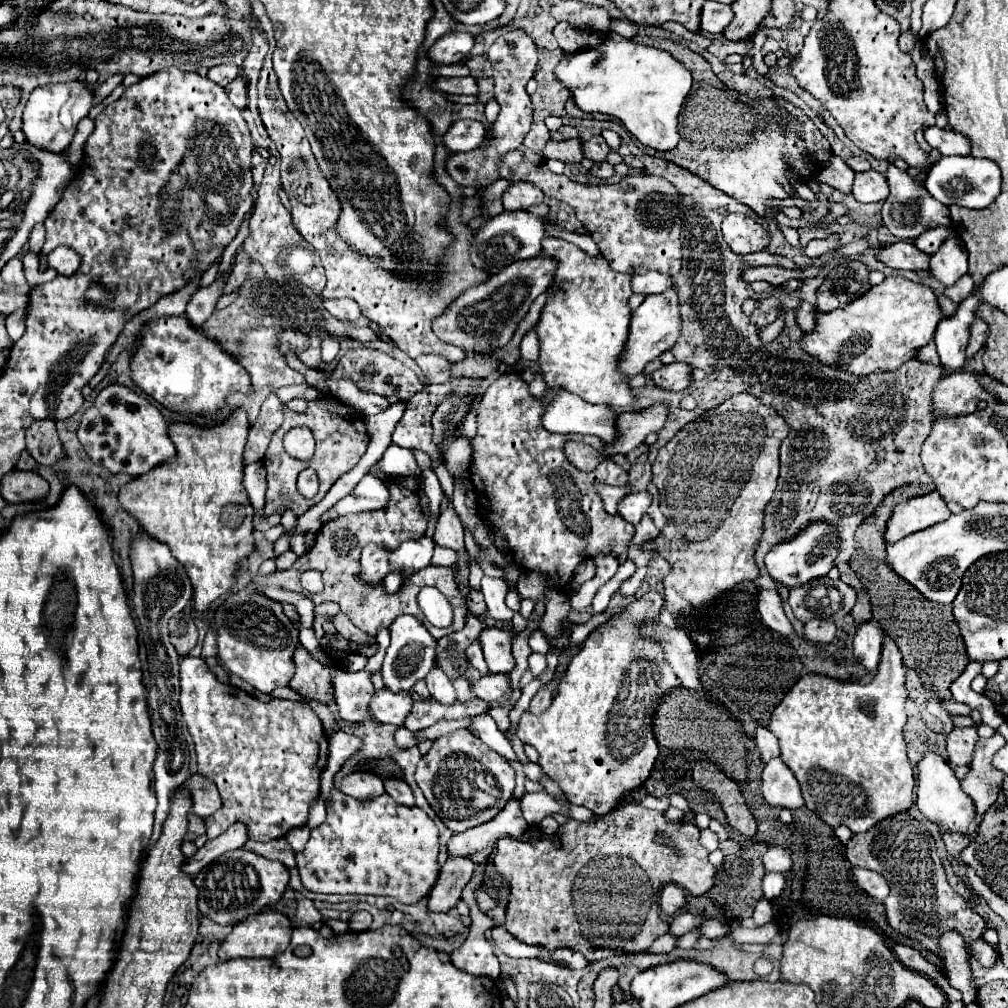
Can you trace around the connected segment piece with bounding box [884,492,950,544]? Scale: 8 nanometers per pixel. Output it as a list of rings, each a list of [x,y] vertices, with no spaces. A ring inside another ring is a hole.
[[[938,492],[910,498],[894,506],[890,522],[886,524],[884,542],[894,544],[918,530],[934,526],[950,518],[950,510]]]

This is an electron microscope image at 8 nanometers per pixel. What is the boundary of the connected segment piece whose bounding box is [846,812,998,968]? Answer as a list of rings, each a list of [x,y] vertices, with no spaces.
[[[908,812],[886,818],[866,834],[854,836],[846,844],[846,858],[850,864],[860,864],[862,868],[876,870],[890,884],[890,896],[884,900],[888,924],[906,938],[920,942],[926,950],[938,954],[938,936],[946,930],[954,930],[964,936],[964,946],[970,958],[976,958],[982,968],[992,968],[996,964],[996,948],[984,942],[986,922],[982,916],[974,914],[970,904],[958,896],[944,874],[944,866],[936,854],[936,844],[926,826],[914,820]]]

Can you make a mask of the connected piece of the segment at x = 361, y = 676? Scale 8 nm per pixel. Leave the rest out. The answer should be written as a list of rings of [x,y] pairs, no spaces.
[[[380,630],[376,634],[378,651],[360,672],[334,672],[332,674],[332,686],[334,686],[334,702],[338,706],[338,716],[344,722],[360,722],[370,718],[368,702],[374,696],[374,686],[370,682],[370,676],[374,670],[378,670],[383,664],[390,642],[388,630]]]

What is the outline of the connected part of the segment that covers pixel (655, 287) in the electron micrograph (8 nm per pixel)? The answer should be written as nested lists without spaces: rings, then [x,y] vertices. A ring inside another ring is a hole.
[[[646,272],[646,274],[634,274],[632,276],[632,292],[638,294],[660,294],[672,286],[670,276],[658,274],[658,272]]]

